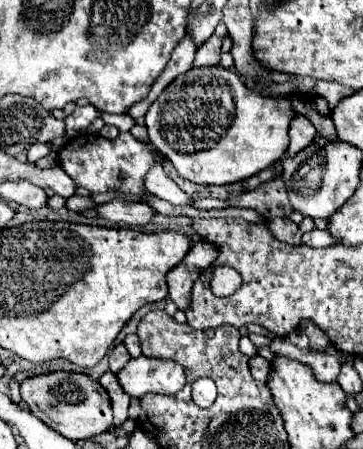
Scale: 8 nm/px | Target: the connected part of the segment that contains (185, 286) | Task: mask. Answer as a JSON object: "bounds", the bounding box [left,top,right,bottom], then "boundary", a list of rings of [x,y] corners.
{"bounds":[166,240,218,310],"boundary":[[[200,240],[188,250],[184,260],[168,272],[168,278],[166,278],[168,292],[180,310],[184,310],[190,304],[190,290],[196,276],[202,272],[202,268],[208,268],[216,260],[216,256],[218,256],[216,246]]]}

